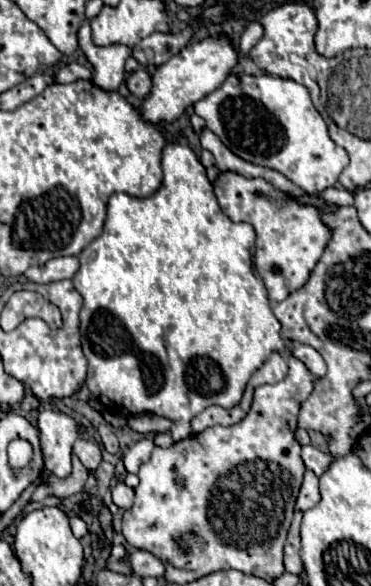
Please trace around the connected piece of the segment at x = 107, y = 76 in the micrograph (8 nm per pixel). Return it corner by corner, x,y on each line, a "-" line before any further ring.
89,19
81,23
79,29
79,49
85,53
89,63
95,69
93,83
105,91
117,91
117,87
125,81
125,59
131,55
129,47
123,45
107,45
107,47
95,47
91,41
91,29

